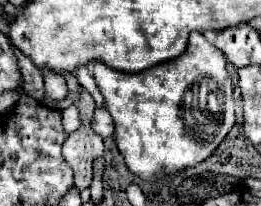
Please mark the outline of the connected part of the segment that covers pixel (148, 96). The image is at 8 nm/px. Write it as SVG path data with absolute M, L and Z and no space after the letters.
M193 32L189 36L187 50L167 64L157 64L149 70L127 74L105 66L103 62L95 64L93 76L97 86L105 98L105 108L115 120L115 144L117 150L123 154L127 168L145 182L157 182L165 176L183 172L187 168L197 166L199 162L207 160L221 140L233 128L233 120L219 124L219 134L211 142L193 140L185 128L181 106L185 98L193 98L193 88L199 90L203 78L211 78L215 86L231 86L229 72L225 68L225 56L219 48L205 40L201 32Z

